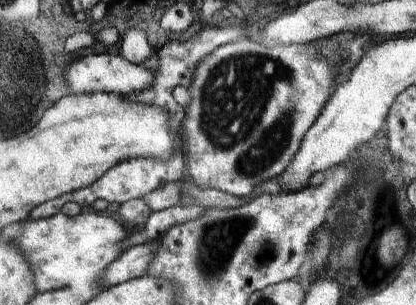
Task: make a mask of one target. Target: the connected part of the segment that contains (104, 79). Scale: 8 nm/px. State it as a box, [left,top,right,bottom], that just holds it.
[65,52,154,96]

